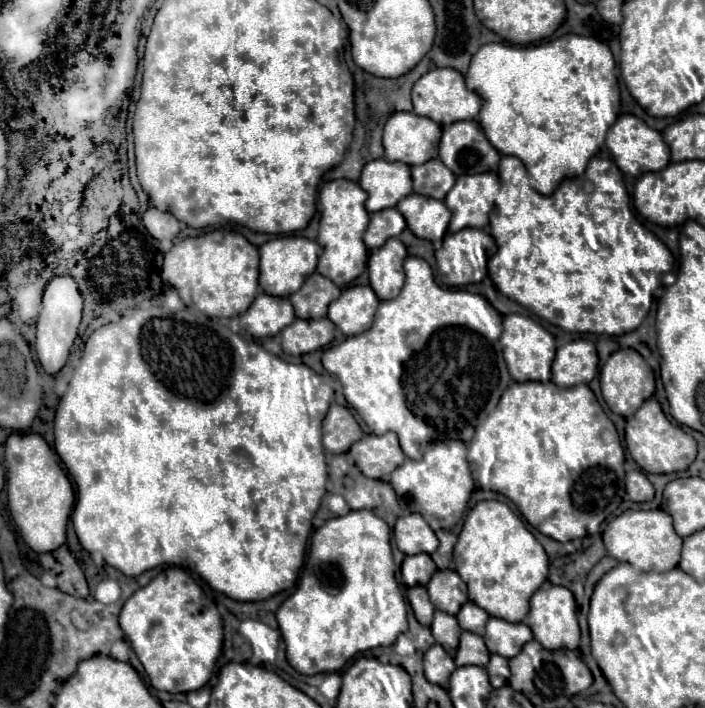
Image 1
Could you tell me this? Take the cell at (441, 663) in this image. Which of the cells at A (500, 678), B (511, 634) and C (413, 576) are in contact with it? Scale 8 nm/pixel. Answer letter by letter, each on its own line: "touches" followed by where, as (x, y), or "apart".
A: apart
B: apart
C: apart

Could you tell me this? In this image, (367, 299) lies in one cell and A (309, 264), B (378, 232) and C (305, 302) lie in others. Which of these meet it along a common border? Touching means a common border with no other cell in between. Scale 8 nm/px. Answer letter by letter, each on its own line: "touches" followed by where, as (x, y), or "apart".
A: apart
B: apart
C: touches (333, 301)

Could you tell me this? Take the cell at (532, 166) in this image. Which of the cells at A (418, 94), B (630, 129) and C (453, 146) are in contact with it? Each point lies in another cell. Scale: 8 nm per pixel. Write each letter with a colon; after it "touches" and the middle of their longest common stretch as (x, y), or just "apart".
A: touches (477, 94)
B: touches (609, 128)
C: touches (487, 138)

